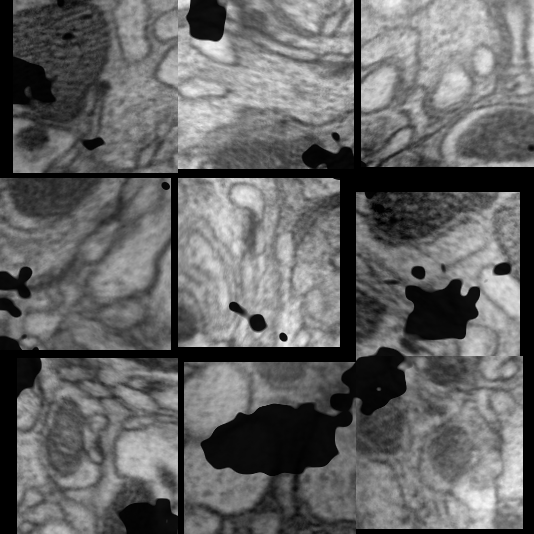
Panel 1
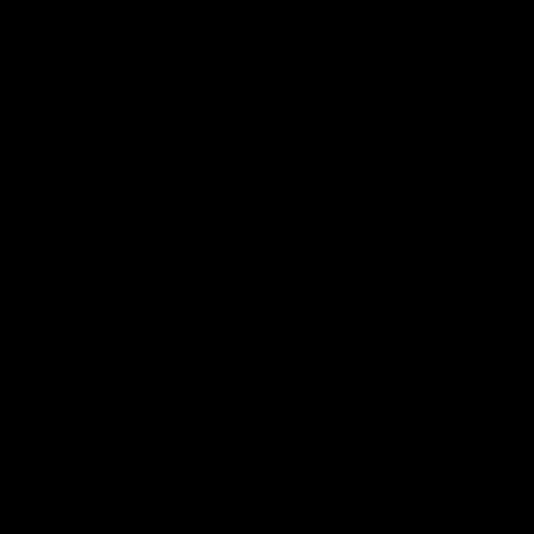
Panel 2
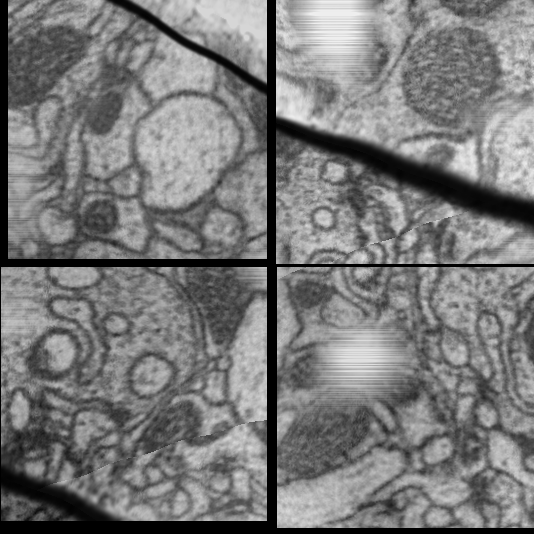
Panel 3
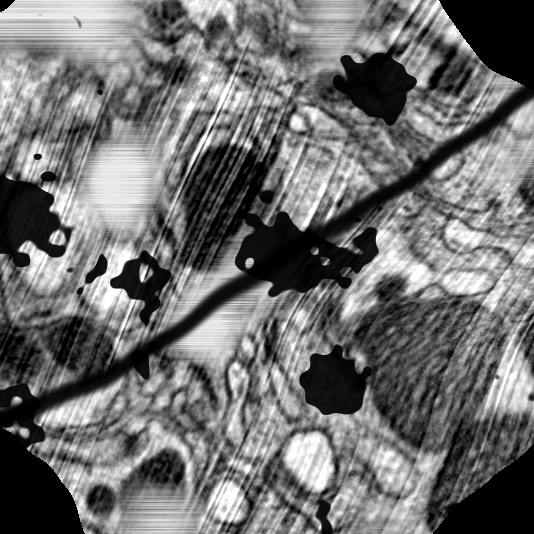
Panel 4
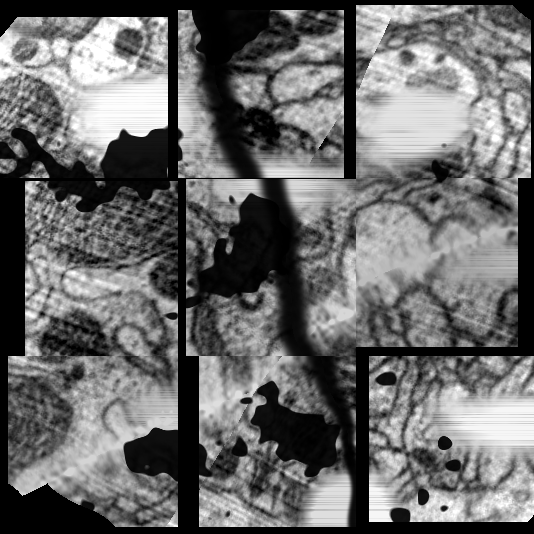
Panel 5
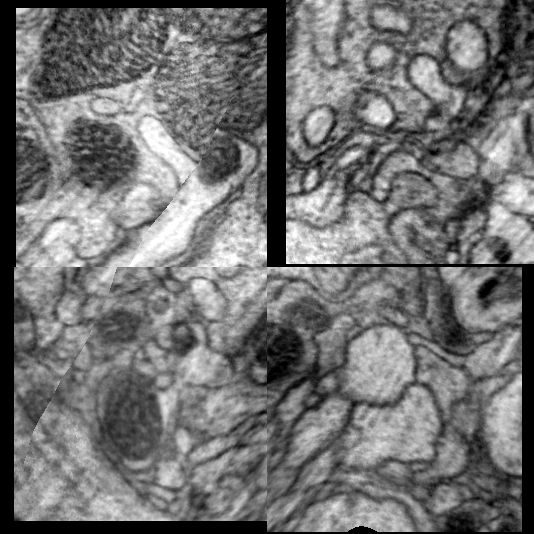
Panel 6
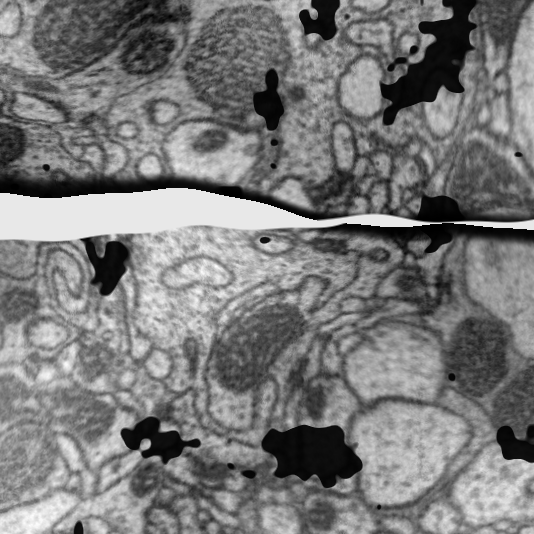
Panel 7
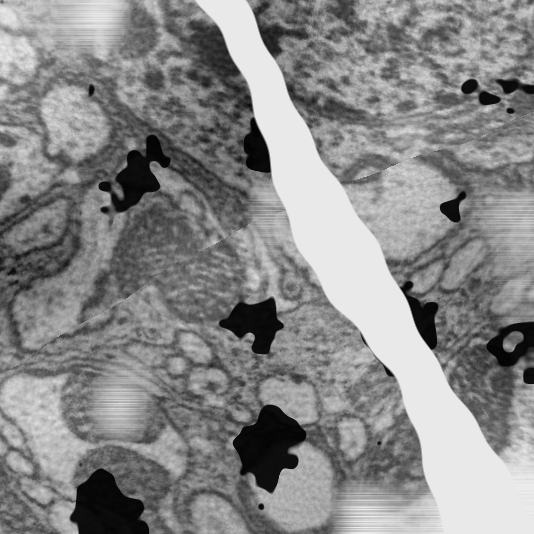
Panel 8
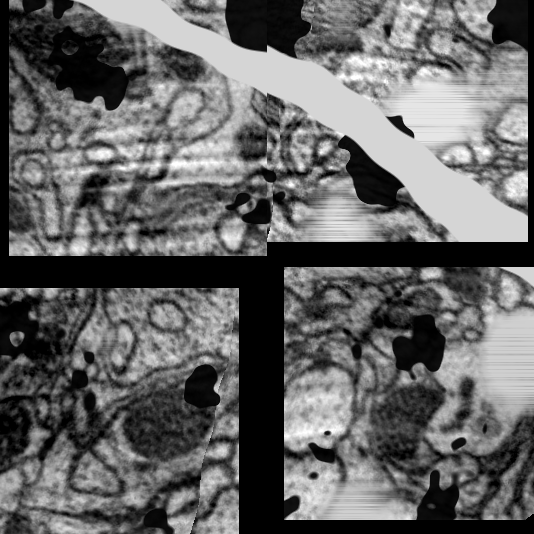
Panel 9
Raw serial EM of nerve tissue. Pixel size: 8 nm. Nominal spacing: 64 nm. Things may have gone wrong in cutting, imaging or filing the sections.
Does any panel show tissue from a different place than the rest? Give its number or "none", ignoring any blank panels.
8

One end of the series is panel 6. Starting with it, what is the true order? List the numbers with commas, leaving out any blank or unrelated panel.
6, 5, 9, 1, 4, 7, 3

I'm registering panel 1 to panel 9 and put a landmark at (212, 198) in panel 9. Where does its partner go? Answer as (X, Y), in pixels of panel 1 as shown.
(181, 24)

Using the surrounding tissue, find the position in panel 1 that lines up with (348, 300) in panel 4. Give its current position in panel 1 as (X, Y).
(65, 146)

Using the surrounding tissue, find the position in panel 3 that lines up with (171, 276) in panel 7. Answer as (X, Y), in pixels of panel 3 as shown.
(480, 258)

